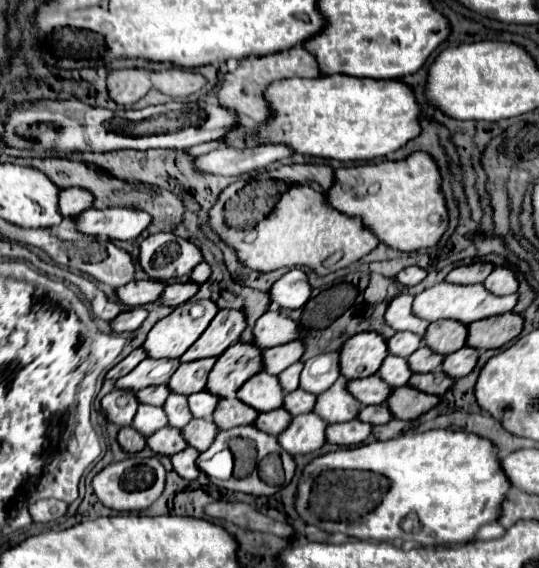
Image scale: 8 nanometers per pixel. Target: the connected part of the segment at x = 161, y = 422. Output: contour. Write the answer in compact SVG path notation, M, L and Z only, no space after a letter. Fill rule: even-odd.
M140 405L136 411L136 417L132 421L132 427L142 433L144 437L154 435L158 429L166 427L168 419L164 417L162 407L152 407L152 405Z

